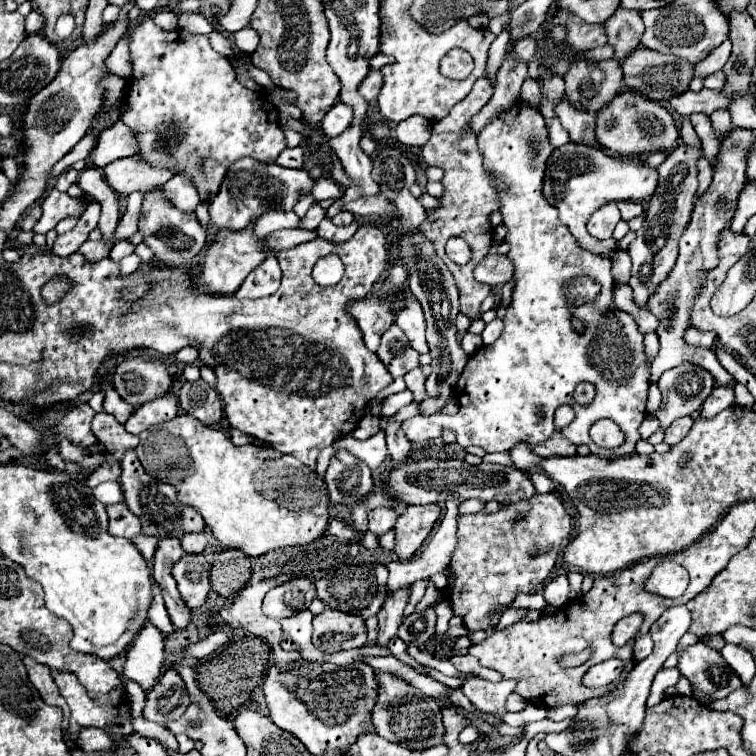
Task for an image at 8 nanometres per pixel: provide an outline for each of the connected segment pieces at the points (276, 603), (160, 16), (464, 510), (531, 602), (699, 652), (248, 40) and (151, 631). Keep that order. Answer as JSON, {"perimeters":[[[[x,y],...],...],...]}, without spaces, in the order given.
{"perimeters":[[[[295,578],[281,586],[275,586],[265,596],[263,612],[275,620],[289,618],[307,610],[313,598],[315,598],[315,586],[307,578]]],[[[159,10],[155,16],[153,16],[153,22],[163,28],[163,30],[177,30],[177,14],[171,12],[171,10]]],[[[474,498],[466,500],[465,502],[462,502],[459,506],[459,516],[470,513],[477,513],[481,511],[484,506],[485,503],[481,502],[480,500]]],[[[536,592],[537,594],[521,594],[517,595],[517,598],[514,600],[514,602],[505,609],[508,610],[510,608],[528,608],[528,609],[538,609],[542,610],[545,609],[547,606],[547,603],[545,603],[545,599],[542,594],[539,592]]],[[[703,642],[689,646],[677,668],[687,676],[695,690],[709,698],[725,698],[739,688],[739,676],[725,664],[721,654]]],[[[249,26],[243,28],[243,30],[239,30],[239,32],[235,32],[235,44],[237,44],[237,48],[241,52],[251,54],[257,48],[257,42],[259,42],[259,38],[257,38],[255,30],[249,28]]],[[[147,620],[137,634],[135,644],[127,652],[123,674],[149,690],[161,676],[163,664],[163,634]]]]}

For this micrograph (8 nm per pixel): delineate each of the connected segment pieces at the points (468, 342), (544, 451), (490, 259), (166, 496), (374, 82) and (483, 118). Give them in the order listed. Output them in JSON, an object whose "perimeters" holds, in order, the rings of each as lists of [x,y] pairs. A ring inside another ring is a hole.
{"perimeters":[[[[465,334],[463,338],[461,338],[461,346],[463,346],[463,350],[467,352],[467,354],[475,354],[481,346],[483,346],[483,342],[481,342],[481,336],[475,336],[475,334]]],[[[555,434],[555,438],[549,438],[547,442],[539,444],[539,446],[531,446],[531,450],[543,458],[549,456],[575,456],[575,446],[571,442],[567,442],[561,434]]],[[[485,256],[477,268],[475,268],[475,280],[489,284],[489,286],[499,286],[511,280],[513,266],[511,260],[505,256]]],[[[127,450],[121,458],[121,478],[119,478],[123,496],[125,496],[125,504],[129,506],[129,510],[141,520],[143,526],[143,534],[155,536],[155,538],[183,538],[185,532],[209,532],[211,530],[201,522],[199,514],[195,514],[195,510],[191,510],[191,506],[183,506],[177,500],[175,488],[169,484],[163,484],[155,478],[151,478],[141,462],[137,460],[135,450]]],[[[373,70],[367,74],[367,78],[363,78],[363,84],[359,84],[357,90],[367,102],[371,102],[377,98],[379,86],[381,86],[381,74],[379,74],[379,70]]],[[[505,56],[501,70],[497,72],[497,84],[495,84],[495,92],[491,96],[491,100],[481,108],[479,114],[475,114],[471,120],[471,130],[475,134],[479,134],[487,122],[493,120],[493,116],[501,110],[511,108],[513,104],[519,102],[519,88],[523,84],[523,80],[527,78],[527,66],[525,64],[513,64],[509,62],[509,56]]]]}

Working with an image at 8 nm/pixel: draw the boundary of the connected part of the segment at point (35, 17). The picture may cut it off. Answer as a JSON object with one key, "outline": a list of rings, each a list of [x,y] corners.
{"outline":[[[31,10],[31,14],[25,18],[25,26],[27,26],[29,34],[41,32],[41,28],[43,28],[43,16],[37,10]]]}

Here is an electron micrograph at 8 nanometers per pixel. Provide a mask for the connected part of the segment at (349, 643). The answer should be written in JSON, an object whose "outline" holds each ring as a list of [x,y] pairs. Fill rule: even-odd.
{"outline":[[[327,608],[313,618],[313,644],[325,652],[341,652],[351,648],[361,648],[367,642],[367,630],[363,618]]]}

